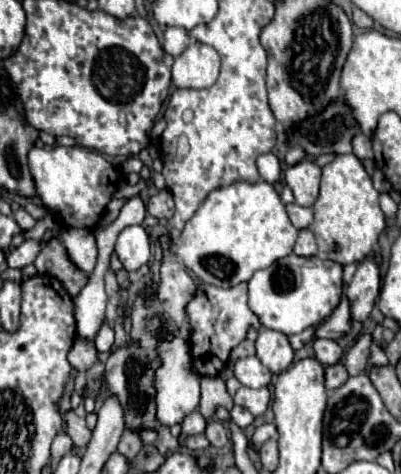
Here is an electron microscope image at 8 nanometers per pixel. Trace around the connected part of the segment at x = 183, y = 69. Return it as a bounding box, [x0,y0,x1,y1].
[173,42,221,88]

